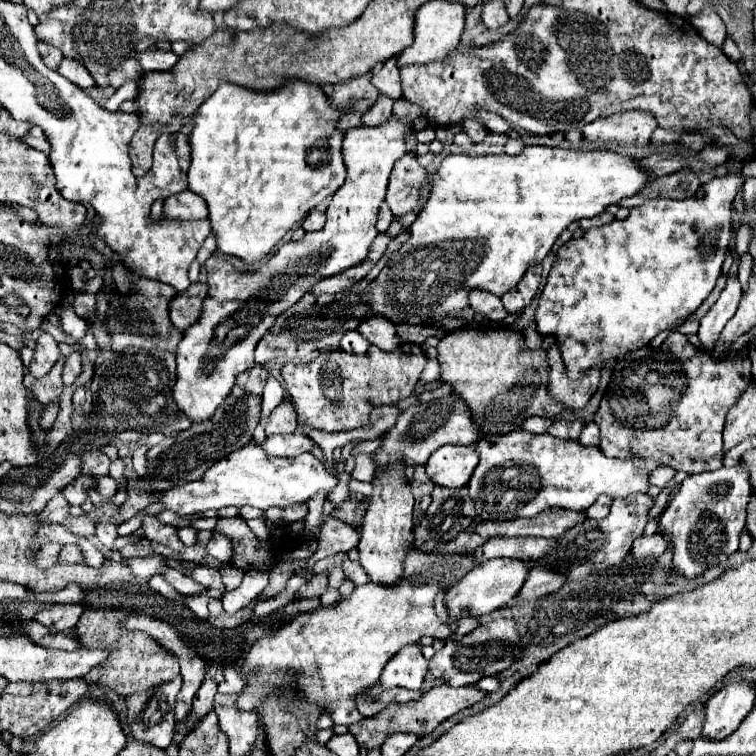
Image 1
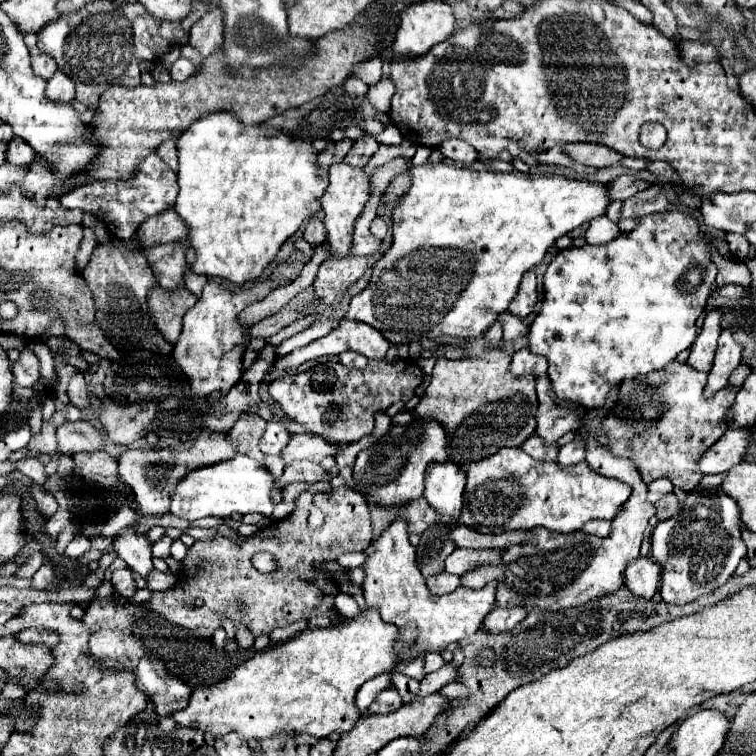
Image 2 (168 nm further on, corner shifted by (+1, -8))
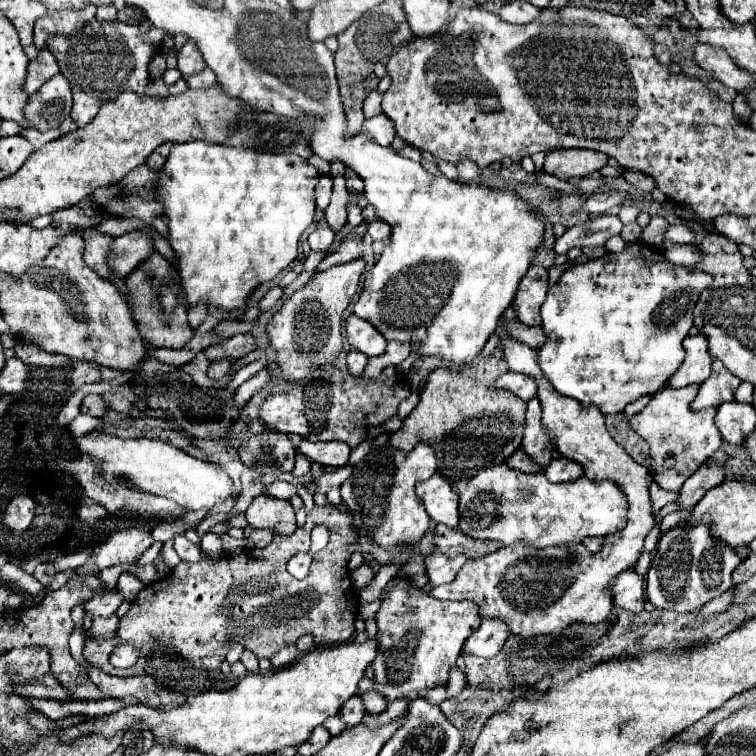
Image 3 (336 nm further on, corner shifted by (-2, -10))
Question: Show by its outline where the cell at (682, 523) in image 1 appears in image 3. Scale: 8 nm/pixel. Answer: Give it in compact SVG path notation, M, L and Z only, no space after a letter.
M674 527L660 537L646 575L648 601L654 603L656 609L674 609L676 613L702 609L704 603L732 587L732 571L738 565L740 557L736 551L726 543L720 543L720 539L712 539L712 535L708 535L708 527Z

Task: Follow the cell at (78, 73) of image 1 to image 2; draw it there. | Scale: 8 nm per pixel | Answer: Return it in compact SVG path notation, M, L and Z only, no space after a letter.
M57 71L51 79L47 79L45 97L49 97L51 101L71 103L75 99L75 85L73 85L73 81L65 73Z

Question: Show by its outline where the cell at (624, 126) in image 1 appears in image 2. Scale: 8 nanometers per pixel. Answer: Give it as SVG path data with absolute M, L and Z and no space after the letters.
M565 145L563 153L575 163L591 167L611 167L623 159L619 153L613 153L613 149L605 149L603 145Z

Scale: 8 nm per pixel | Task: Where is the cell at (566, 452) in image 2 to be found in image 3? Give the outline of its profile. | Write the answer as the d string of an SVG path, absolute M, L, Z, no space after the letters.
M552 459L550 465L546 467L544 475L552 483L562 483L562 481L574 481L582 475L582 467L574 459Z

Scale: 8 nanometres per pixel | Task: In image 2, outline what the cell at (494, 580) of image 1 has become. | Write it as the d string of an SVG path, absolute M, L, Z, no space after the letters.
M403 519L389 525L389 529L373 541L365 559L365 573L363 597L367 607L379 609L381 619L399 629L395 639L399 663L407 663L409 659L417 659L427 653L441 653L451 643L459 643L461 639L477 633L485 615L493 609L493 585L485 585L479 591L457 587L453 593L441 597L433 595L425 585L425 577L417 569L415 549L409 543L407 521Z

